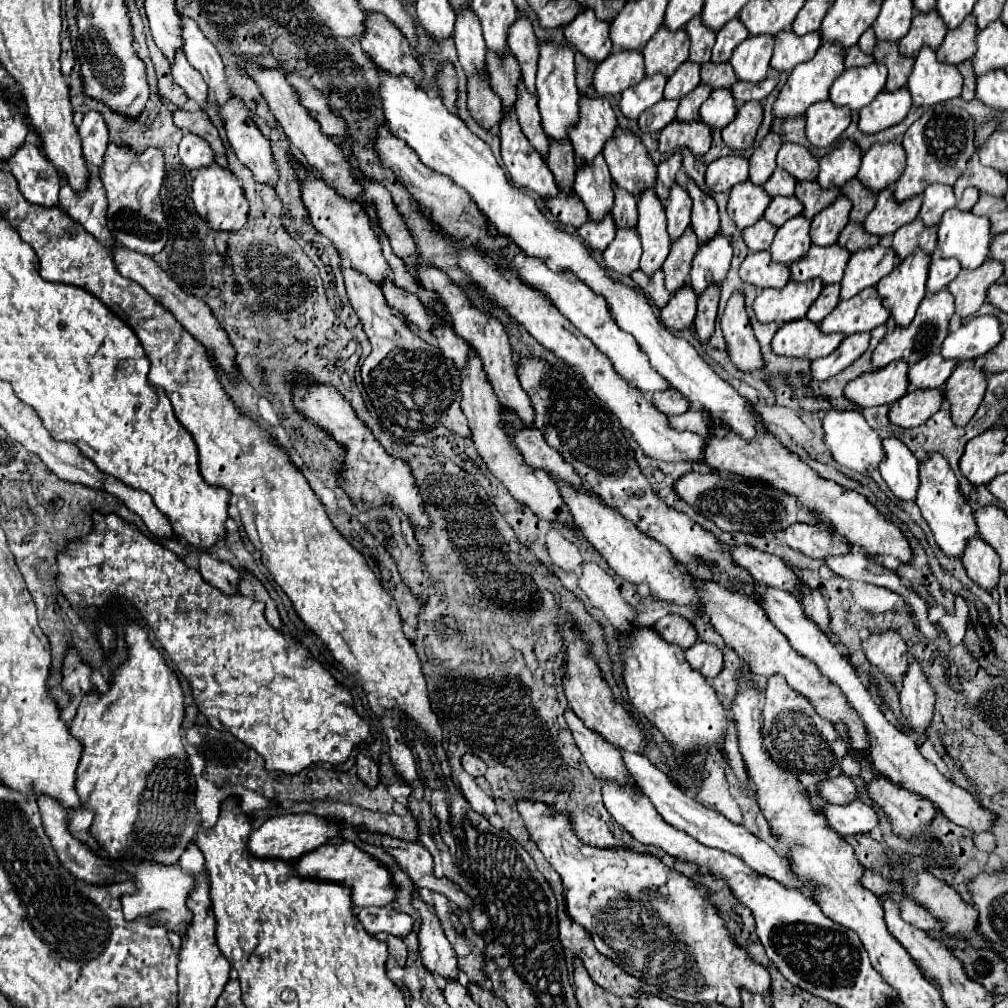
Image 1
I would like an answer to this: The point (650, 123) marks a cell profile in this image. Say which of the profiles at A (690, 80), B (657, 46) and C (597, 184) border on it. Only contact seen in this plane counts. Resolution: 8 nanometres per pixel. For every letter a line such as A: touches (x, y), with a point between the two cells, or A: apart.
A: touches (670, 99)
B: apart
C: apart

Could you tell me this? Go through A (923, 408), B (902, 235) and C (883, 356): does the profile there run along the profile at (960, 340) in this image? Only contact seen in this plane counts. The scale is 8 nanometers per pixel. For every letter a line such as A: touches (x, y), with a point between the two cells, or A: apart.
A: apart
B: apart
C: touches (942, 343)

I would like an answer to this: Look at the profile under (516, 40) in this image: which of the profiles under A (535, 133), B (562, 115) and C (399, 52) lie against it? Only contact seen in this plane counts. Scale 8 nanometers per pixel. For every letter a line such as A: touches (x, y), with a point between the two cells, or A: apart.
A: touches (527, 89)
B: touches (536, 69)
C: apart

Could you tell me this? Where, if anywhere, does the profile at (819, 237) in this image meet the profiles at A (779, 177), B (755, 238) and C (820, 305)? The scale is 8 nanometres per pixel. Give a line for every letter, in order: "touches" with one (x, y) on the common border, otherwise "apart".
A: apart
B: apart
C: apart

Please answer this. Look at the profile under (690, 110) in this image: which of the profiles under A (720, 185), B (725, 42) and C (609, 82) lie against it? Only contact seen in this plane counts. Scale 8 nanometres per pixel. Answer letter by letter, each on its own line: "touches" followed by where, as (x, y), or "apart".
A: apart
B: apart
C: apart

